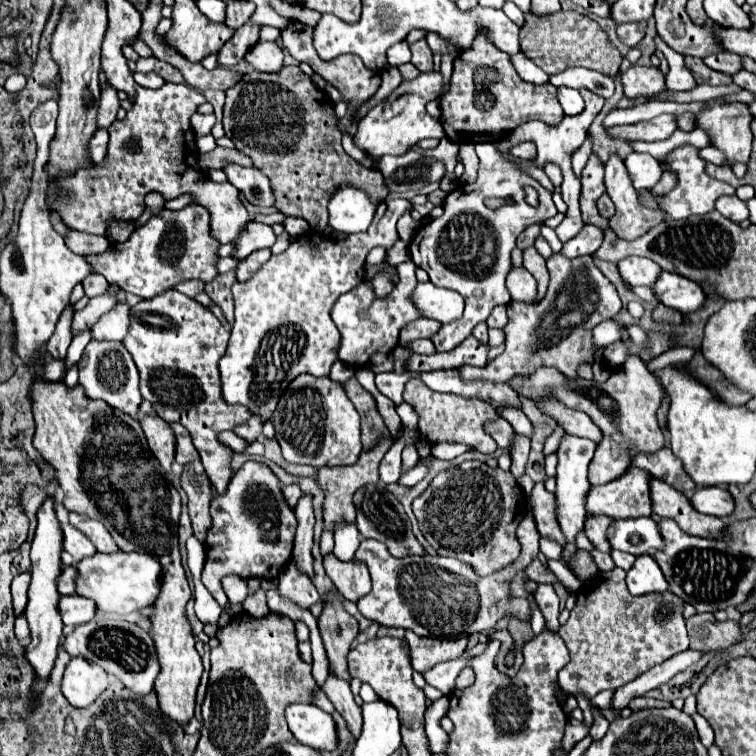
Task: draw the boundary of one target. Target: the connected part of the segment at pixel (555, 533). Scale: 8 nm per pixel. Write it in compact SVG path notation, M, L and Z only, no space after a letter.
M539 482L539 484L535 484L535 488L527 496L527 500L529 500L529 508L531 508L539 534L557 540L559 544L565 544L565 538L563 538L563 534L557 526L557 518L555 518L555 494L547 492L545 486Z

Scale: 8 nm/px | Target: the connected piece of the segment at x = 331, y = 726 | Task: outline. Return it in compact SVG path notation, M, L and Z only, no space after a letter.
M289 704L285 718L297 742L315 750L335 750L337 734L333 718L313 704Z

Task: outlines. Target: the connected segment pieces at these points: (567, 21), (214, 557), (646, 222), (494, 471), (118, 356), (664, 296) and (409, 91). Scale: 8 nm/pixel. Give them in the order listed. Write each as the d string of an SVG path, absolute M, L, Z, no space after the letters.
M557 12L549 16L525 14L527 22L521 28L521 52L531 58L543 72L559 74L571 66L581 66L589 70L597 70L605 76L615 78L621 66L621 54L611 44L605 30L599 28L595 20L579 12Z
M245 462L239 472L233 474L229 488L223 496L211 502L213 526L207 534L207 560L203 566L201 582L219 602L227 606L227 596L221 588L221 578L235 574L241 578L277 578L281 568L291 560L293 536L297 520L287 506L277 476L259 462Z
M617 156L609 158L605 166L605 188L617 208L615 216L609 220L609 226L619 238L637 240L649 232L649 228L665 220L665 214L661 210L641 206L635 188L631 186L631 180L625 172L625 164Z
M473 460L473 462L463 462L461 466L453 466L445 472L439 472L431 480L429 488L421 496L417 496L411 506L413 506L413 514L419 522L421 534L435 548L437 554L457 558L457 560L473 566L473 570L479 576L489 576L491 572L497 572L497 570L509 566L519 556L521 546L515 538L515 530L525 516L523 498L525 498L523 490L515 482L515 478L511 478L509 472L503 472L499 468L487 468L485 462Z
M89 342L79 362L79 384L85 388L89 400L105 400L111 408L137 418L137 410L143 402L139 394L139 372L121 342Z
M661 272L657 284L653 284L653 292L661 304L675 308L683 314L695 312L705 302L705 294L699 284L669 272Z
M423 72L415 80L403 80L399 88L395 88L383 102L371 108L371 114L367 114L359 122L355 144L371 156L385 156L385 154L399 156L405 154L411 146L415 146L423 138L441 140L445 136L443 126L439 120L425 114L425 106L427 102L437 100L443 94L443 86L445 82L441 72Z

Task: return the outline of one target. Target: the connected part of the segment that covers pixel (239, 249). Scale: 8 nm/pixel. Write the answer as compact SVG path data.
M251 222L249 226L245 226L245 232L241 232L241 236L233 242L235 248L231 252L231 258L243 260L259 248L271 248L273 242L275 242L275 234L271 226L261 222Z

